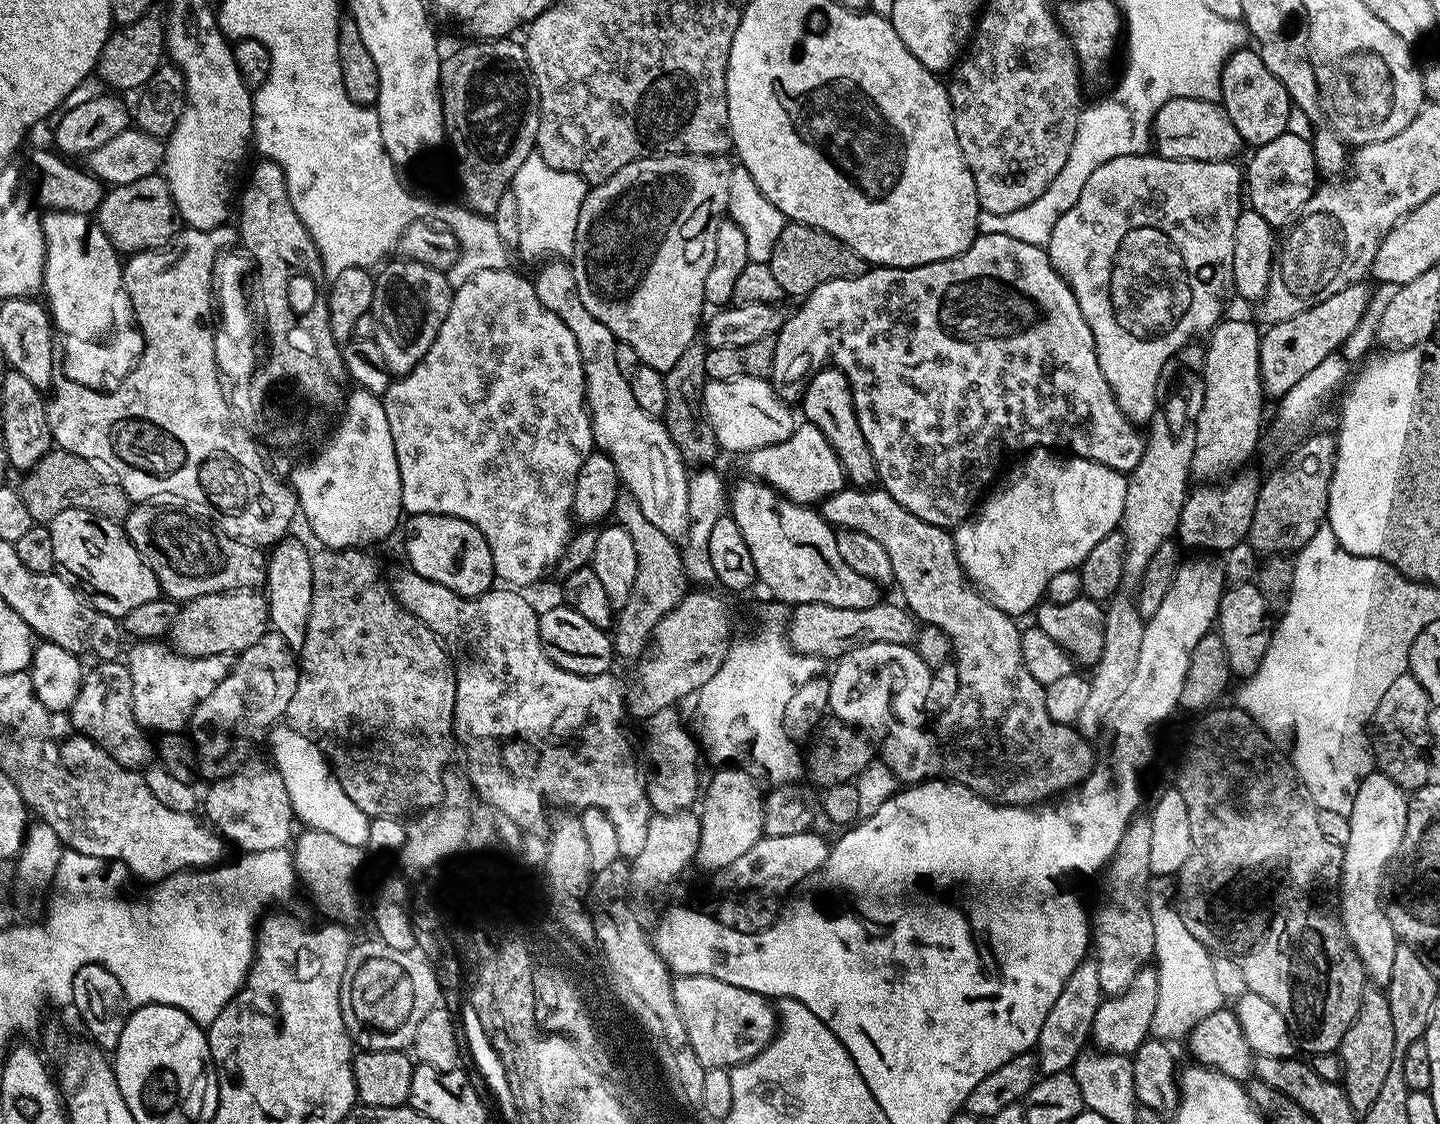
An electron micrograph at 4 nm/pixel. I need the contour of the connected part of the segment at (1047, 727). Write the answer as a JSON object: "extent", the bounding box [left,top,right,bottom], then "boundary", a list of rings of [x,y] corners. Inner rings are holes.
{"extent":[818,486,1097,808],"boundary":[[[845,486],[839,492],[832,493],[831,496],[824,497],[819,505],[818,511],[823,516],[827,524],[831,524],[833,529],[849,528],[850,530],[858,530],[862,534],[870,534],[870,538],[874,538],[874,542],[878,542],[886,550],[886,555],[890,557],[890,566],[892,567],[892,578],[895,587],[900,587],[900,592],[904,595],[903,603],[909,612],[916,617],[917,621],[926,623],[939,632],[944,632],[949,636],[952,643],[952,651],[954,653],[954,663],[958,666],[958,682],[960,683],[960,699],[958,701],[958,709],[960,708],[960,717],[956,720],[956,741],[952,744],[952,752],[950,748],[950,768],[956,771],[954,776],[955,783],[964,784],[972,792],[976,792],[979,796],[985,796],[987,800],[993,800],[995,804],[1013,804],[1015,808],[1025,806],[1035,806],[1051,801],[1052,796],[1056,796],[1059,792],[1067,793],[1069,790],[1075,789],[1083,784],[1084,780],[1097,767],[1096,752],[1092,749],[1092,744],[1088,741],[1089,737],[1081,732],[1079,728],[1071,728],[1062,722],[1058,722],[1052,717],[1048,709],[1048,694],[1045,685],[1039,684],[1037,680],[1031,676],[1030,670],[1026,670],[1026,666],[1022,662],[1022,642],[1020,634],[1021,625],[1007,612],[998,610],[998,606],[990,603],[987,596],[969,580],[964,572],[964,567],[960,565],[960,559],[956,553],[956,541],[945,529],[934,526],[930,522],[922,522],[922,518],[918,518],[914,514],[910,514],[910,510],[906,510],[898,502],[894,502],[894,498],[890,493],[885,492],[883,487],[869,486],[867,488],[857,488],[855,486]]]}

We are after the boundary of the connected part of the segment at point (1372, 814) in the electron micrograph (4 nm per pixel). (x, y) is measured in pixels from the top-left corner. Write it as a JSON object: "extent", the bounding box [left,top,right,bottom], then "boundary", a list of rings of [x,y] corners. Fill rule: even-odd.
{"extent":[1342,774,1408,977],"boundary":[[[1373,774],[1367,776],[1360,783],[1354,798],[1352,812],[1348,815],[1350,826],[1350,840],[1343,847],[1344,867],[1342,882],[1352,891],[1352,897],[1344,904],[1342,909],[1342,922],[1348,930],[1350,941],[1355,946],[1356,951],[1364,961],[1364,967],[1369,977],[1381,973],[1386,974],[1392,965],[1394,950],[1397,949],[1399,942],[1398,928],[1392,925],[1392,920],[1380,902],[1382,898],[1382,874],[1388,868],[1388,863],[1399,853],[1400,845],[1403,842],[1404,831],[1407,824],[1408,799],[1404,789],[1400,788],[1390,777],[1383,774]]]}

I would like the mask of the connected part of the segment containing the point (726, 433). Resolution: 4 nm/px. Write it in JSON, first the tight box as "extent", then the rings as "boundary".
{"extent":[700,376,794,454],"boundary":[[[739,376],[729,380],[708,380],[700,394],[700,407],[717,445],[728,452],[751,454],[762,446],[782,442],[794,427],[792,412],[763,376]]]}

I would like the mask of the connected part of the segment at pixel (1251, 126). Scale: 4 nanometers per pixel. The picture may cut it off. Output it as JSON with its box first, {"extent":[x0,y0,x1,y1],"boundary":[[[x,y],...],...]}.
{"extent":[1220,46,1294,146],"boundary":[[[1248,46],[1237,48],[1224,64],[1220,75],[1220,100],[1226,114],[1230,114],[1230,122],[1238,126],[1238,134],[1248,146],[1274,142],[1274,138],[1286,132],[1290,110],[1294,107],[1286,94],[1286,86],[1266,70],[1266,62],[1262,62],[1259,52]]]}

